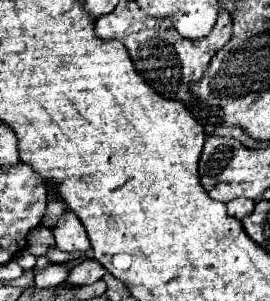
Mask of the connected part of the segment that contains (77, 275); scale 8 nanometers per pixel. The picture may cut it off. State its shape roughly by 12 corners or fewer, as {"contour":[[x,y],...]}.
{"contour":[[87,259],[73,267],[69,283],[91,285],[107,271],[99,261]]}

